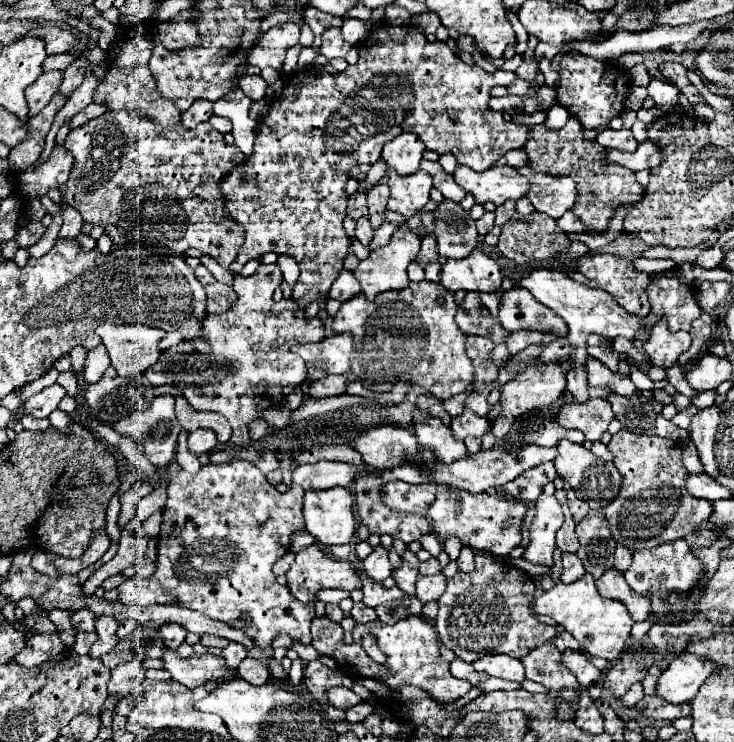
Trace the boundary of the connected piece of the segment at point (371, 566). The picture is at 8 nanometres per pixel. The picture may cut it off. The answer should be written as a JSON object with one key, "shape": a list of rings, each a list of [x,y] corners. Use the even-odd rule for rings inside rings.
{"shape":[[[382,544],[376,546],[376,548],[372,550],[372,554],[362,560],[362,568],[364,568],[364,572],[366,572],[372,580],[376,580],[376,582],[382,582],[384,578],[388,578],[388,576],[392,574],[392,564],[390,564],[390,560],[388,560],[386,548],[384,548]]]}

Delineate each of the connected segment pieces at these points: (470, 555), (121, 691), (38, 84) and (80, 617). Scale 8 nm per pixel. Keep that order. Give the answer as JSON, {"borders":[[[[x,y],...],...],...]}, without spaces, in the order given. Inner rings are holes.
{"borders":[[[[462,548],[458,560],[456,560],[456,566],[458,566],[458,572],[464,572],[464,574],[470,574],[474,570],[474,552],[472,548]]],[[[136,656],[132,662],[124,662],[112,670],[112,678],[108,682],[108,692],[124,698],[140,682],[144,682],[144,678],[146,676],[144,676],[144,666],[142,666],[142,656]]],[[[54,70],[54,72],[44,72],[34,84],[30,84],[26,88],[26,100],[30,106],[30,116],[38,114],[56,94],[56,90],[60,88],[64,80],[64,72]]],[[[76,610],[70,616],[72,628],[78,632],[92,632],[94,630],[94,616],[90,610]]]]}

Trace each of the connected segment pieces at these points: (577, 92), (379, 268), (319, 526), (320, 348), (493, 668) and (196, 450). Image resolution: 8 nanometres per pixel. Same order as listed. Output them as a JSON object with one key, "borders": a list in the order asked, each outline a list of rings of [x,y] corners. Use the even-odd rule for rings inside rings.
{"borders":[[[[566,52],[560,60],[560,82],[556,86],[556,100],[572,116],[576,116],[586,130],[608,126],[612,118],[622,114],[624,98],[628,94],[628,80],[624,70],[578,52]]],[[[398,228],[392,234],[388,246],[370,252],[370,256],[366,260],[362,260],[358,264],[358,268],[354,270],[354,276],[356,276],[356,280],[362,286],[362,294],[368,300],[374,300],[380,292],[386,292],[386,290],[404,290],[408,286],[408,282],[410,282],[408,274],[406,274],[406,268],[408,268],[408,264],[412,260],[416,260],[418,250],[420,250],[420,238],[414,232],[406,230],[406,228]]],[[[348,488],[308,490],[304,496],[306,530],[320,544],[348,544],[356,532],[352,504],[354,498]]],[[[336,334],[316,344],[298,344],[296,352],[306,360],[308,374],[318,380],[328,374],[346,374],[350,370],[352,336]]],[[[488,654],[484,658],[478,658],[474,664],[476,672],[484,672],[488,676],[504,678],[504,680],[514,680],[522,682],[524,680],[524,666],[520,660],[504,654]]],[[[194,430],[188,434],[188,450],[196,456],[212,452],[216,448],[216,444],[218,444],[218,440],[212,430]]]]}

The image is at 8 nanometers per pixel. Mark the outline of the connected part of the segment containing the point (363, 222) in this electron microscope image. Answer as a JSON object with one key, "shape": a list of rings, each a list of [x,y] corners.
{"shape":[[[364,216],[364,218],[358,218],[358,220],[356,220],[356,238],[358,238],[364,246],[368,246],[370,240],[372,240],[372,236],[374,236],[374,230],[370,228],[368,218],[366,218],[366,216]]]}

